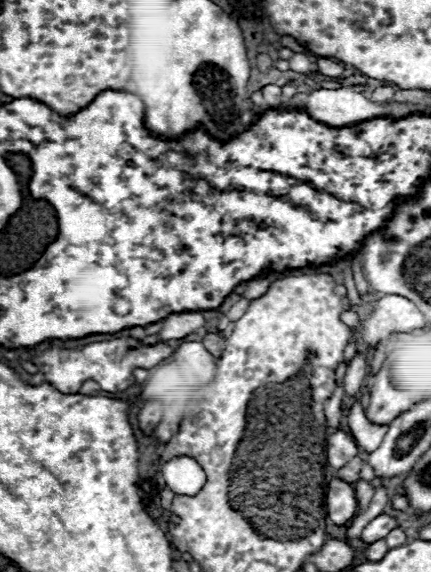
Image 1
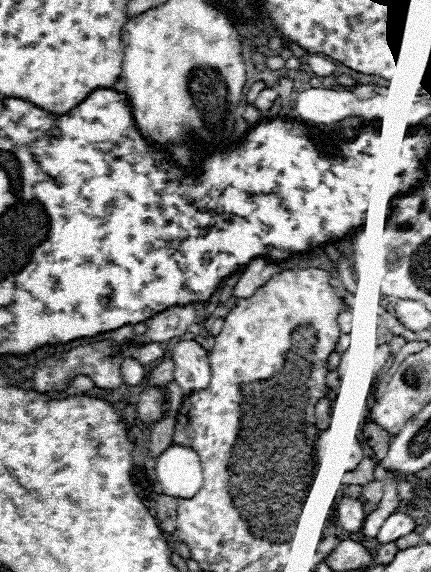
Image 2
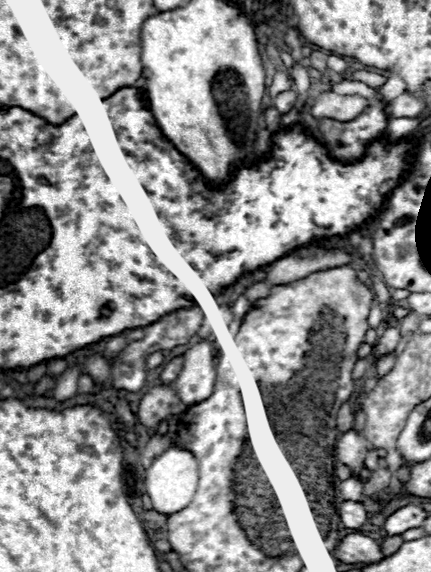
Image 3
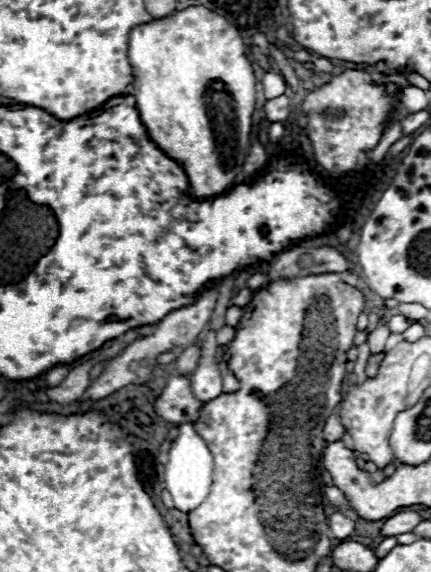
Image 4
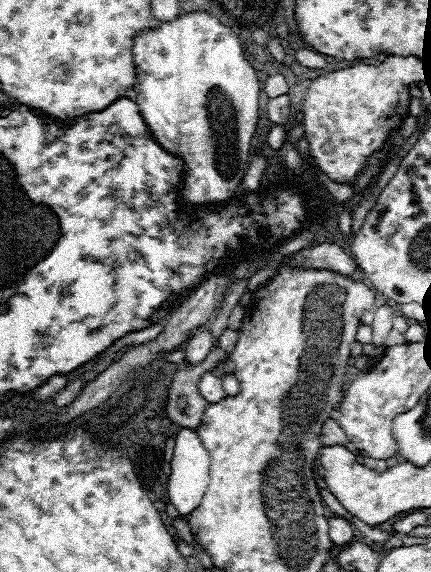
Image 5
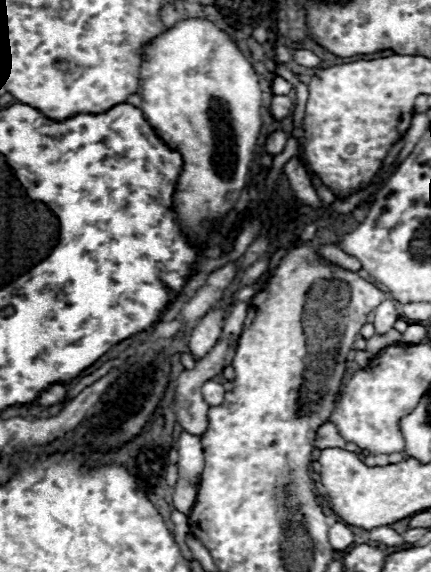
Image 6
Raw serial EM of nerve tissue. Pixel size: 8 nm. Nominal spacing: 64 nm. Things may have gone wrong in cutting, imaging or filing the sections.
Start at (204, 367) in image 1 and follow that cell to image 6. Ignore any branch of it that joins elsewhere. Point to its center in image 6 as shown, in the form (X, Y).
(214, 394)

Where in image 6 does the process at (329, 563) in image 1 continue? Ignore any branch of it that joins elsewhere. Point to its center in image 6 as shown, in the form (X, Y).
(363, 560)

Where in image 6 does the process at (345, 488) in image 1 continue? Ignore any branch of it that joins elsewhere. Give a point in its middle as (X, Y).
(341, 537)

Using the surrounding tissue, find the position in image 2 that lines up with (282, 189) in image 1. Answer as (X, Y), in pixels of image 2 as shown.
(270, 186)

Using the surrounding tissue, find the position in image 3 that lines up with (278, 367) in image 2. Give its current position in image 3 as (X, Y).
(299, 366)

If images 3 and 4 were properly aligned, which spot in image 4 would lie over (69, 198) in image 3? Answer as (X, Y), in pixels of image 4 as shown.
(76, 195)

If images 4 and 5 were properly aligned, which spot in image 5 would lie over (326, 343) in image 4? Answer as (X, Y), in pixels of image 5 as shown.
(326, 343)

